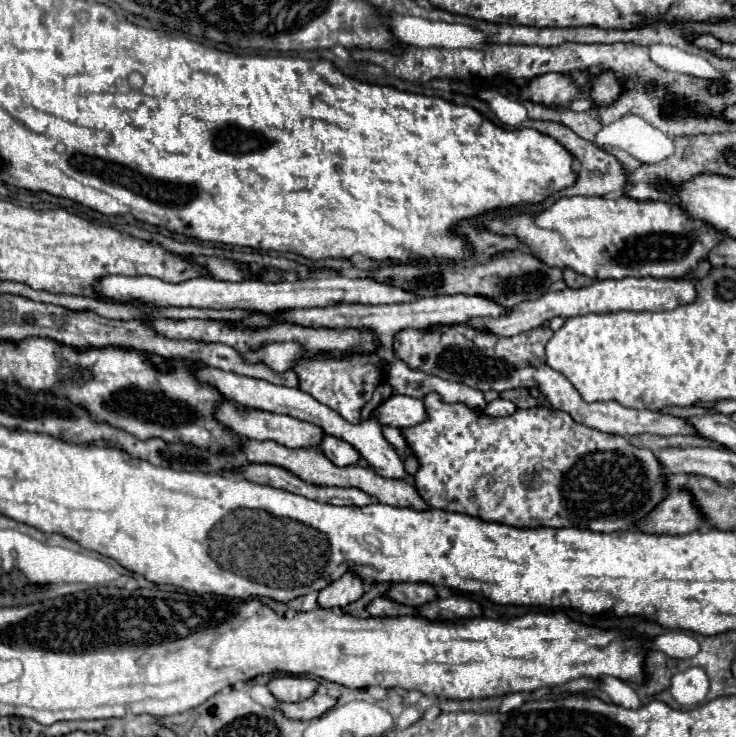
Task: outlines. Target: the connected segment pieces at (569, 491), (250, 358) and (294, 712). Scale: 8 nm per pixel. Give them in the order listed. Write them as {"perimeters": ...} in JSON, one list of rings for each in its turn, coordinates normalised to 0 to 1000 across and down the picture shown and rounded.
{"perimeters":[[[[580,535],[575,545],[583,570],[550,581],[548,589],[569,624],[569,638],[561,646],[564,659],[588,689],[702,716],[762,716],[762,708],[768,708],[770,714],[806,722],[838,722],[860,719],[863,711],[879,703],[909,670],[904,635],[882,608],[865,608],[846,592],[789,578],[768,559],[702,554],[694,564],[664,567],[632,548],[605,548],[594,535]]],[[[374,464],[374,467],[363,467],[346,478],[333,480],[336,491],[360,491],[365,499],[371,499],[374,505],[387,505],[393,502],[409,483],[414,483],[414,478],[409,475],[409,469],[404,464]]],[[[425,942],[423,947],[398,955],[387,955],[387,953],[374,955],[374,961],[382,963],[382,969],[395,977],[425,977],[452,958],[455,958],[455,947],[436,944],[436,942]]]]}

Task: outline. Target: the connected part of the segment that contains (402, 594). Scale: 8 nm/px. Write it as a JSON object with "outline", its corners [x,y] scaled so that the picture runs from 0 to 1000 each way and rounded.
{"outline":[[[556,790],[534,792],[529,798],[526,809],[542,820],[564,822],[564,825],[569,825],[586,814],[594,814],[594,803],[586,792],[556,792]]]}

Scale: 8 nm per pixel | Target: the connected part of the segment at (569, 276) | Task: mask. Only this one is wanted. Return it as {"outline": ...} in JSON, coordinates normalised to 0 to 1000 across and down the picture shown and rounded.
{"outline":[[[768,364],[765,372],[768,372],[768,385],[773,391],[795,391],[795,388],[806,385],[806,380],[798,380],[798,374],[787,374],[784,369],[776,369],[773,364]]]}

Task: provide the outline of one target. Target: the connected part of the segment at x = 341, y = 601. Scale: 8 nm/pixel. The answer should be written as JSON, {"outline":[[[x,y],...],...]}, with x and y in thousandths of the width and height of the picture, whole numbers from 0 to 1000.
{"outline":[[[471,776],[469,782],[463,782],[461,787],[450,790],[444,798],[439,798],[433,803],[433,822],[436,825],[455,825],[455,822],[471,822],[482,814],[488,814],[493,809],[493,790]]]}

